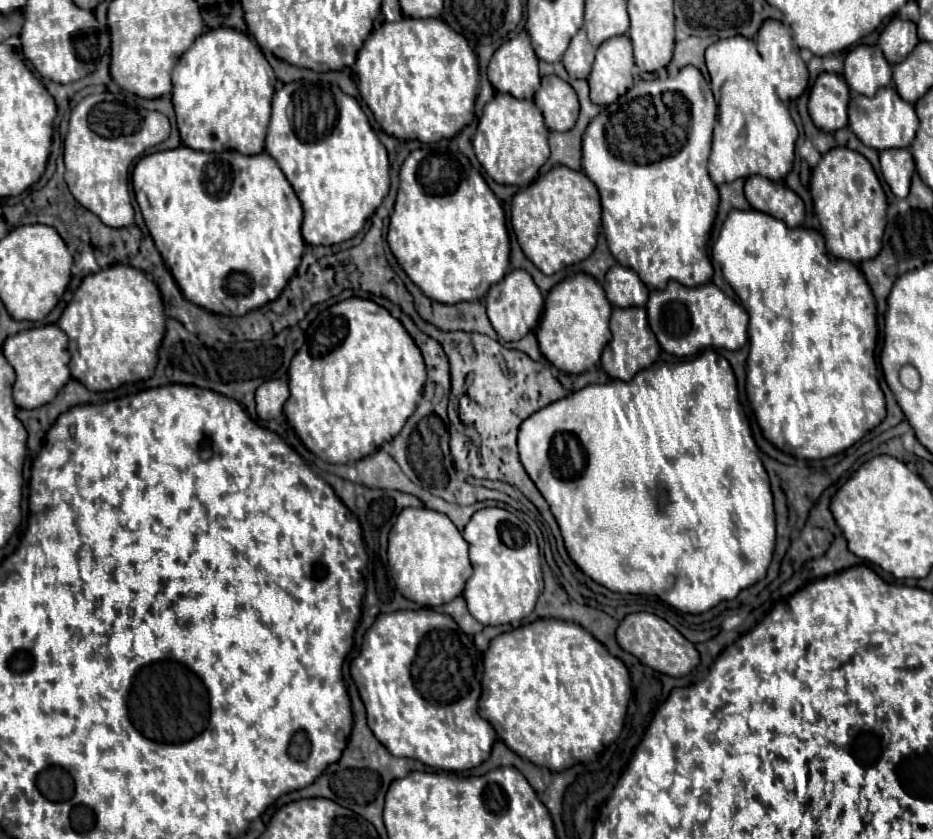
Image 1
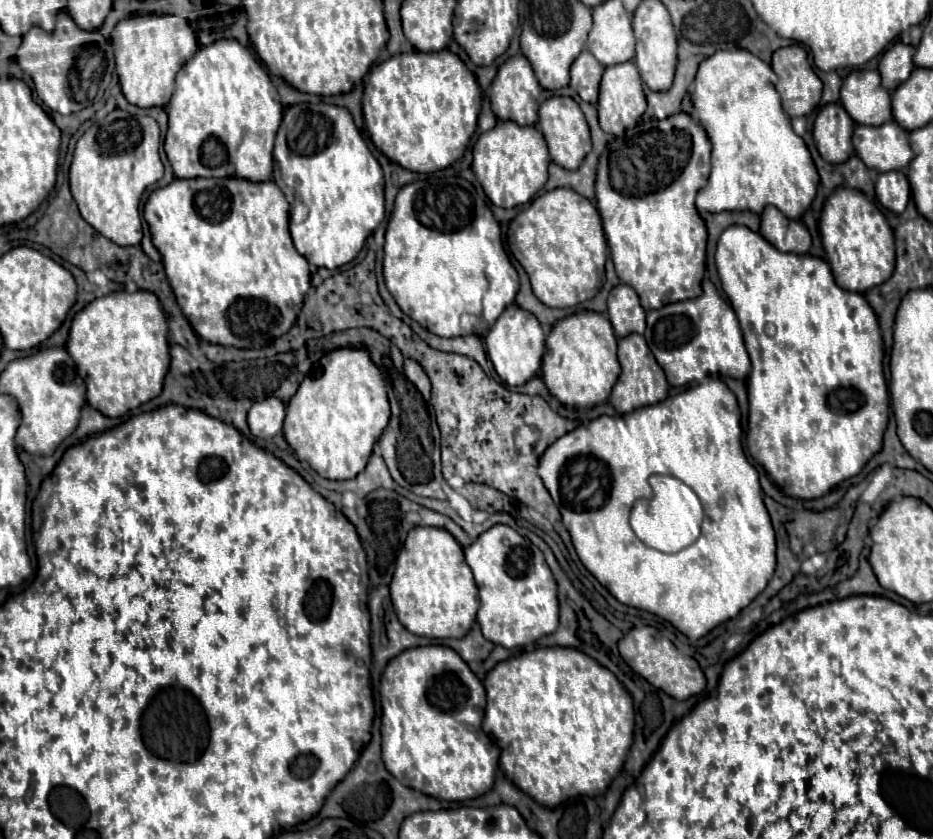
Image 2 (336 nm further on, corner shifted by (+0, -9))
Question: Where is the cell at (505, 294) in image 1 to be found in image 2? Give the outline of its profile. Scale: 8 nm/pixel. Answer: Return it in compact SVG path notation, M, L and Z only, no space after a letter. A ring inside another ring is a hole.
M512 303L506 307L504 315L500 315L500 319L496 319L496 323L486 333L484 343L496 373L508 385L522 385L540 371L542 353L544 353L544 331L540 327L540 321L520 305Z

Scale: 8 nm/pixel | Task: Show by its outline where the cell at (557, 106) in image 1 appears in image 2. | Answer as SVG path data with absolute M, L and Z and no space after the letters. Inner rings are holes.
M550 97L540 105L538 111L538 123L536 127L544 133L548 151L554 163L558 163L564 169L576 169L584 155L592 149L590 145L590 131L588 123L584 119L584 113L580 111L578 103L572 97Z

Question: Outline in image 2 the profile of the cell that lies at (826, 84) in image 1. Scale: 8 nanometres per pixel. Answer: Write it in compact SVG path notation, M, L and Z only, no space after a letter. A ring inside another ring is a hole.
M828 103L820 109L814 121L814 141L824 161L844 163L852 153L852 129L854 121L840 103Z

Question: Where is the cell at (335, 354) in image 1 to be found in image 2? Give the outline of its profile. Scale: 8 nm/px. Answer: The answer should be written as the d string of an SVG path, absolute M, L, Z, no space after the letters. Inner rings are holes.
M330 351L312 367L290 399L284 419L284 437L296 457L306 461L318 475L326 479L354 479L366 467L374 443L388 425L388 415L388 387L378 365L368 359L368 351Z

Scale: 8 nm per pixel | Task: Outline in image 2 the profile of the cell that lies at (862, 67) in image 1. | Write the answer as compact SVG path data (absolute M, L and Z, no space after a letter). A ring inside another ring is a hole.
M850 71L840 89L840 101L856 123L880 125L892 119L890 93L884 91L878 71Z

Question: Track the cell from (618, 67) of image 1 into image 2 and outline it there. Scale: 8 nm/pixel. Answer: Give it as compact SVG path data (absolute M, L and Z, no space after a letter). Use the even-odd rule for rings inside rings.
M626 61L626 63L606 67L600 81L600 95L598 95L600 127L610 135L620 135L624 129L634 127L644 111L646 111L646 99L644 99L642 81L640 81L640 73L636 71L636 65L632 61Z

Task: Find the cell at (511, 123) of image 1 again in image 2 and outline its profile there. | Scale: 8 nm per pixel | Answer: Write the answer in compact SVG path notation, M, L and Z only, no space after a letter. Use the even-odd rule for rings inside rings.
M498 121L496 127L478 137L472 155L472 171L476 173L488 199L498 207L512 209L530 201L548 179L550 155L544 135L540 135L536 127L522 127L514 121Z

